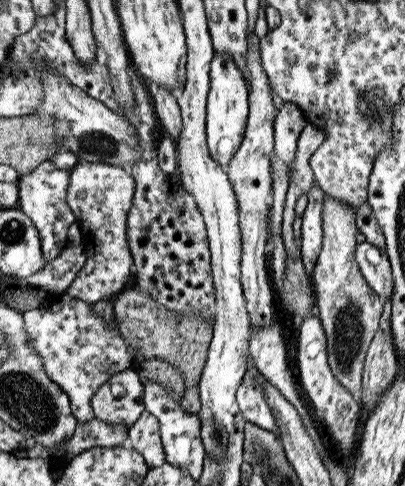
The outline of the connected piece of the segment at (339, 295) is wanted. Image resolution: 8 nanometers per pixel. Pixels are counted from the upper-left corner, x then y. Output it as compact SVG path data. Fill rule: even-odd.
M325 196L323 246L311 276L317 296L317 308L321 312L321 320L325 326L325 336L329 338L327 360L331 374L341 382L343 388L355 394L355 398L359 398L359 392L363 394L365 362L369 358L369 346L379 330L379 318L383 312L379 294L375 294L367 286L357 262L353 260L357 240L359 240L359 230L355 228L355 208L343 204L333 196Z

